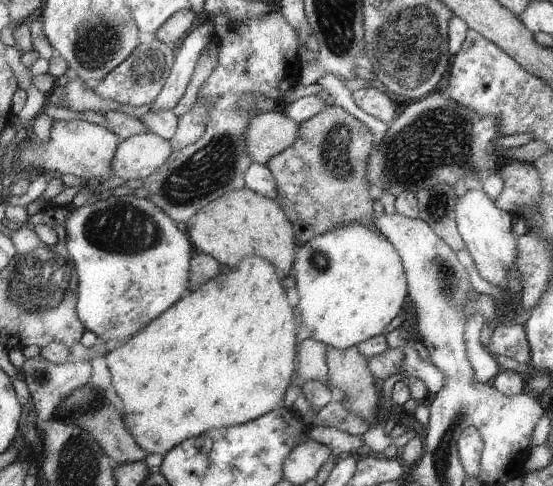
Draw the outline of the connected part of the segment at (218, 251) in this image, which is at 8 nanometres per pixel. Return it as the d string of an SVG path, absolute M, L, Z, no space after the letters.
M232 190L230 194L224 194L218 200L212 200L208 206L204 206L198 214L194 224L188 228L188 236L192 238L192 244L198 248L200 254L196 254L190 262L190 290L202 288L206 282L212 282L218 278L220 268L228 266L230 270L236 270L242 258L254 256L272 262L282 278L292 276L294 272L294 260L292 250L296 244L294 226L288 220L286 212L278 206L276 200L270 200L266 196L260 196L252 190Z

